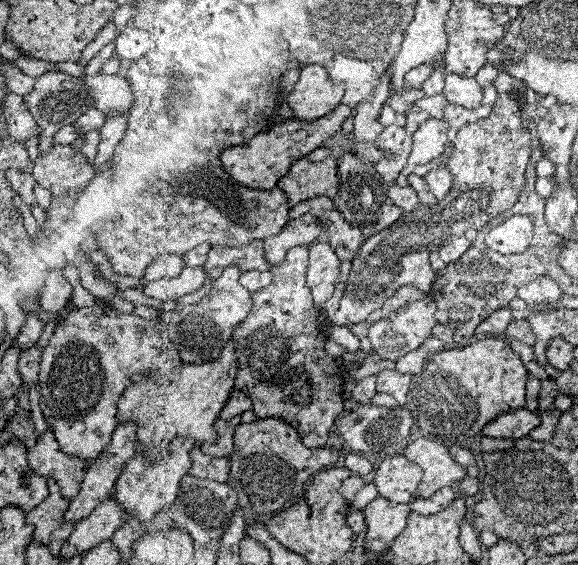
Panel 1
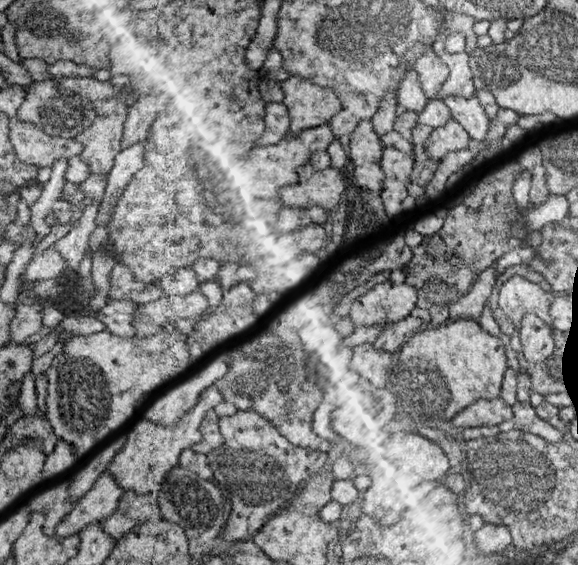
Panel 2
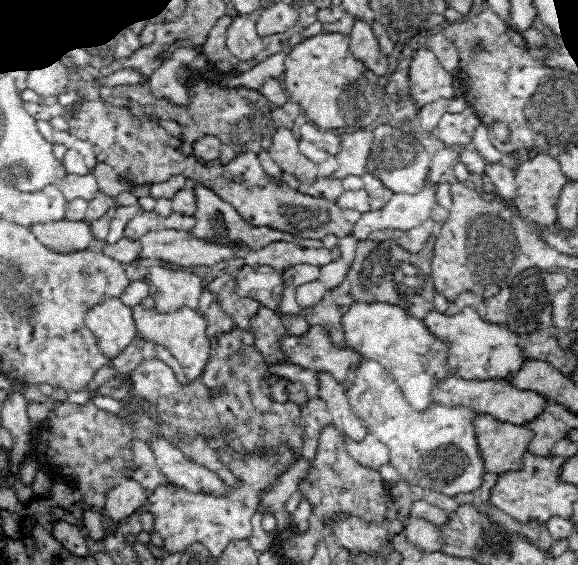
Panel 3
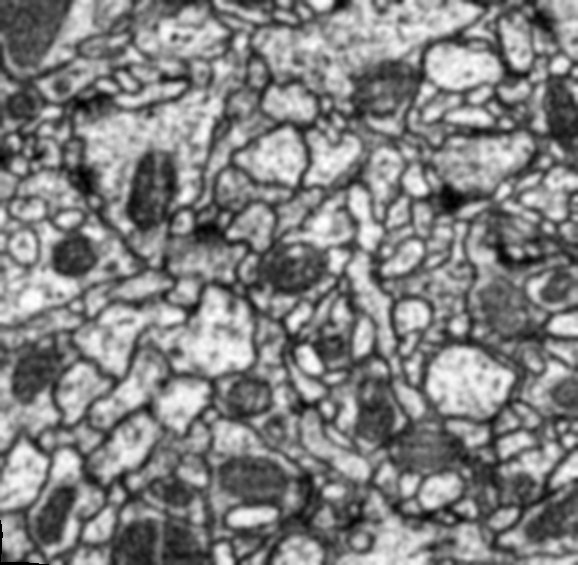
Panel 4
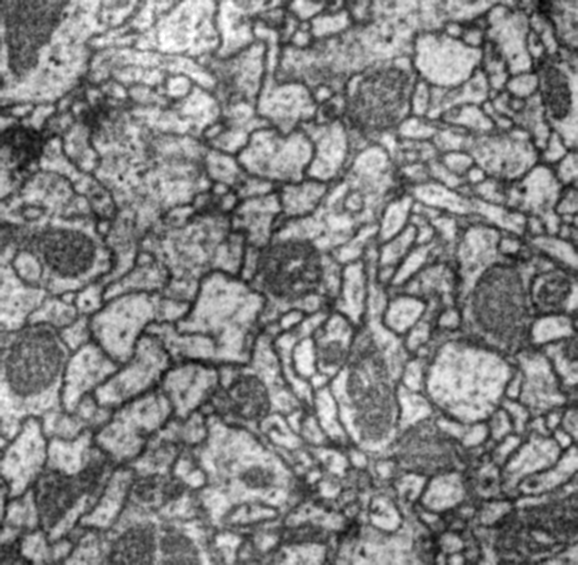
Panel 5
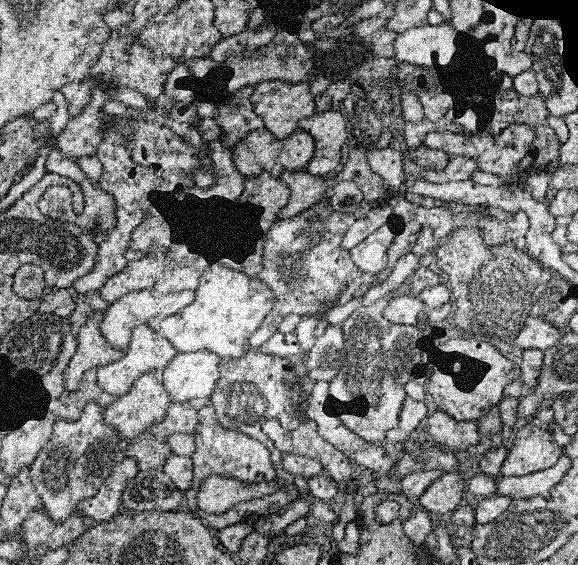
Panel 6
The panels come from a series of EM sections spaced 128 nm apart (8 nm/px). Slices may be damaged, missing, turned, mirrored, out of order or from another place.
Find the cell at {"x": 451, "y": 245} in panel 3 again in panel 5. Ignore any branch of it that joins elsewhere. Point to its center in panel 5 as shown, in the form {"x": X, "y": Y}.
{"x": 239, "y": 470}

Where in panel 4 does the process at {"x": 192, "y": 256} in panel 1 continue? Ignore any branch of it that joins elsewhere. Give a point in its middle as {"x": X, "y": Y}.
{"x": 183, "y": 223}

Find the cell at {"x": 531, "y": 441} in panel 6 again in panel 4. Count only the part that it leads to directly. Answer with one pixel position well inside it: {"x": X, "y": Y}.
{"x": 521, "y": 482}

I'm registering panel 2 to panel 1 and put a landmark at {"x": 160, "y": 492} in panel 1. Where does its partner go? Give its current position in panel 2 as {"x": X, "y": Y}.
{"x": 147, "y": 489}

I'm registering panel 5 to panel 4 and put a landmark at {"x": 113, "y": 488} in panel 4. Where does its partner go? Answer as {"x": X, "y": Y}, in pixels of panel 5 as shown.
{"x": 113, "y": 488}

